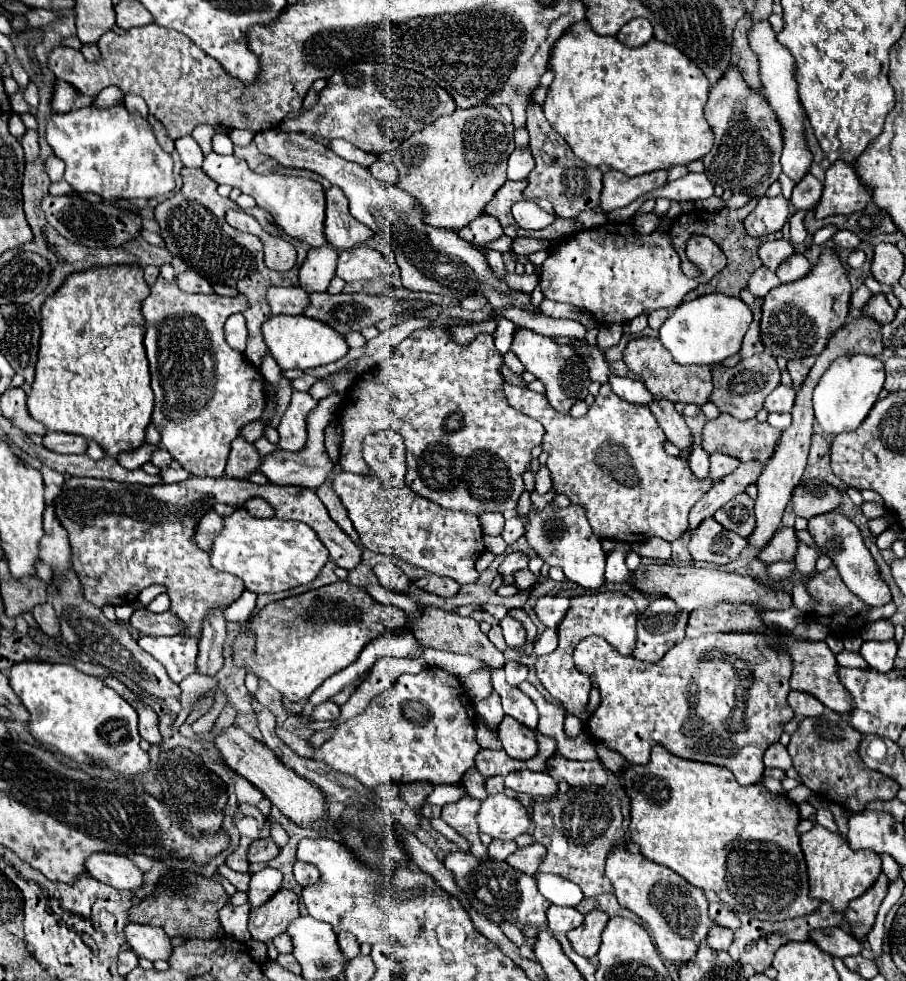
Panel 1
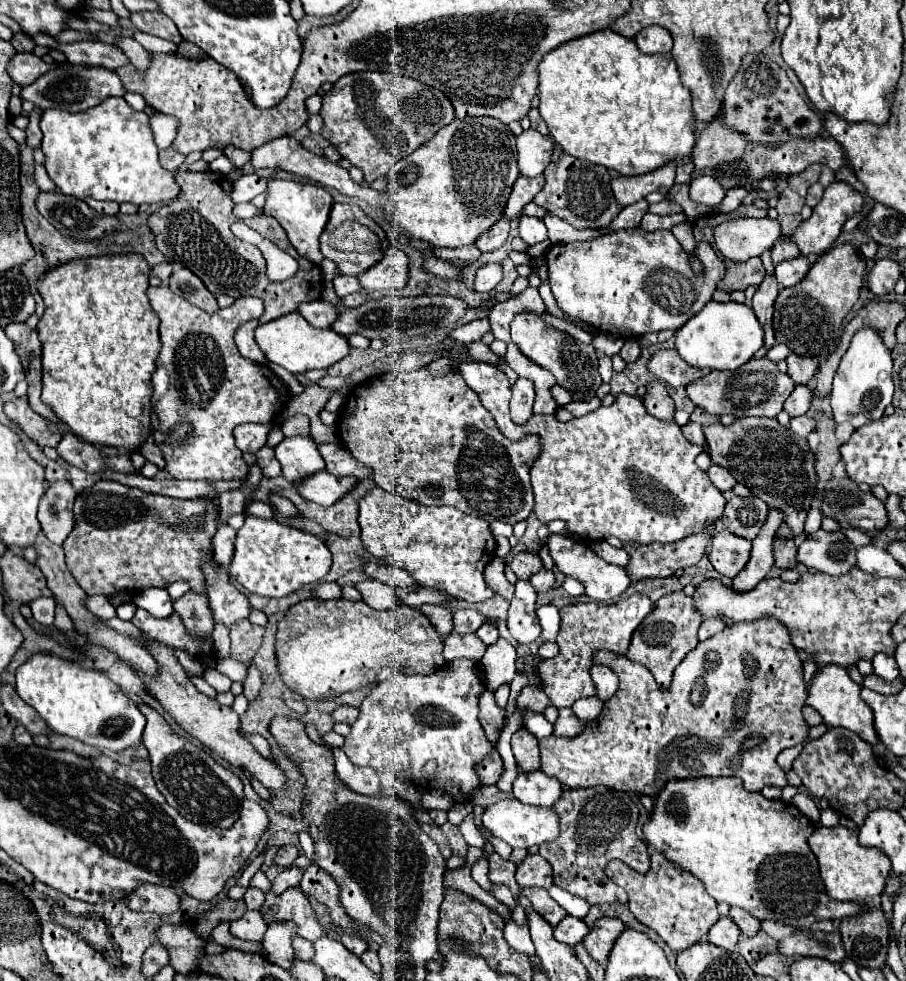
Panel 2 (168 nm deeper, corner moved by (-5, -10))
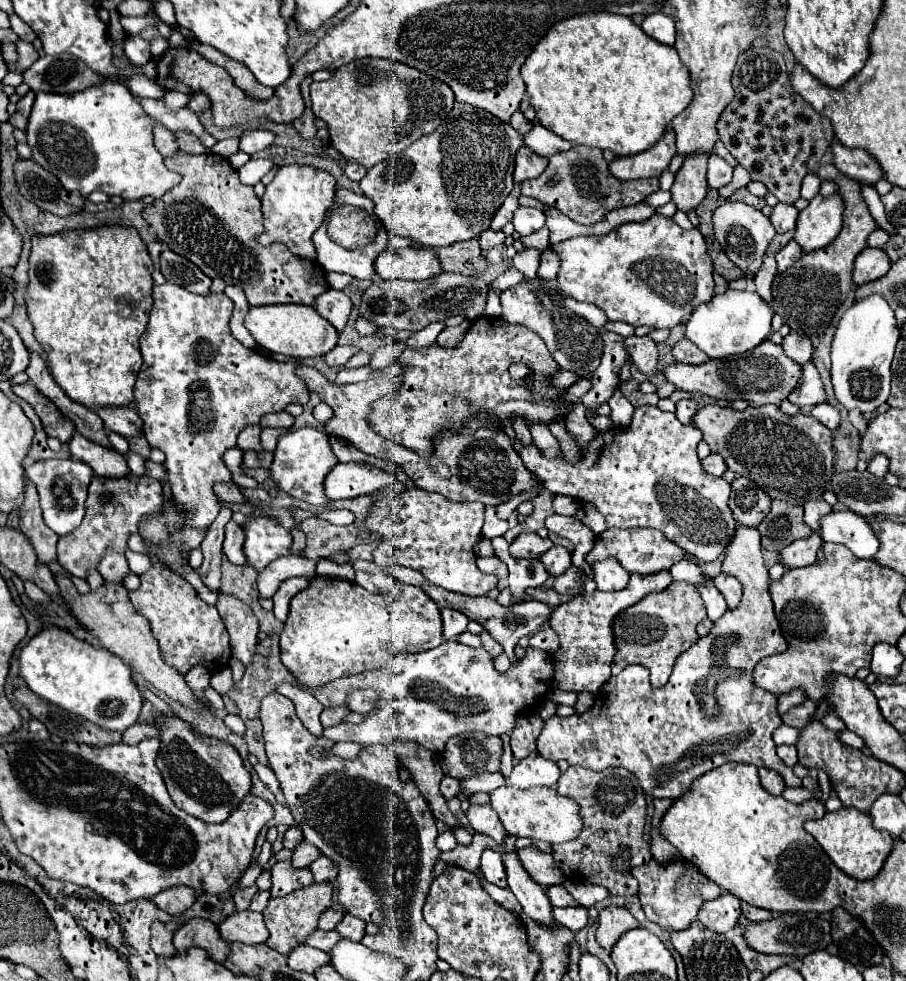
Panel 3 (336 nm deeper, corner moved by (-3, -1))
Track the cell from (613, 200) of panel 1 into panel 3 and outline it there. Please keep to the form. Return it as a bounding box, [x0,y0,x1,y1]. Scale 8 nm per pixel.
[609,130,675,180]

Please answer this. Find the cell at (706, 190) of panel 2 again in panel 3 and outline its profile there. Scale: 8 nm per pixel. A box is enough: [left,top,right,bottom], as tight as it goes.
[707,152,733,190]

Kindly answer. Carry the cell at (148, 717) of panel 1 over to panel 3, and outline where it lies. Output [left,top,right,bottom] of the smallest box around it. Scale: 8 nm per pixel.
[153,716,251,822]

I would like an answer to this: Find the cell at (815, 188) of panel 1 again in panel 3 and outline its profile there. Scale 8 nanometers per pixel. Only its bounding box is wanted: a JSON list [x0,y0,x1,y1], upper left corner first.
[801,172,821,200]

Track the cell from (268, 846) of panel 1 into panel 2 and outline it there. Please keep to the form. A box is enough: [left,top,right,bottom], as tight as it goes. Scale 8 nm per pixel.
[275,845,297,869]

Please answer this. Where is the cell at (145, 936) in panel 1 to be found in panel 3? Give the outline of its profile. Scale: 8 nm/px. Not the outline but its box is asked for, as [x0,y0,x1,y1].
[173,918,229,964]

